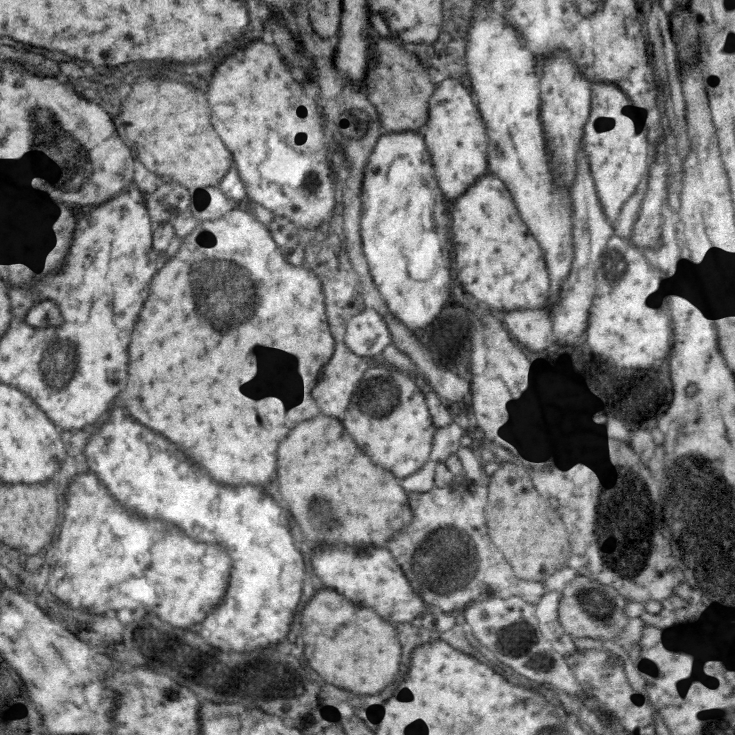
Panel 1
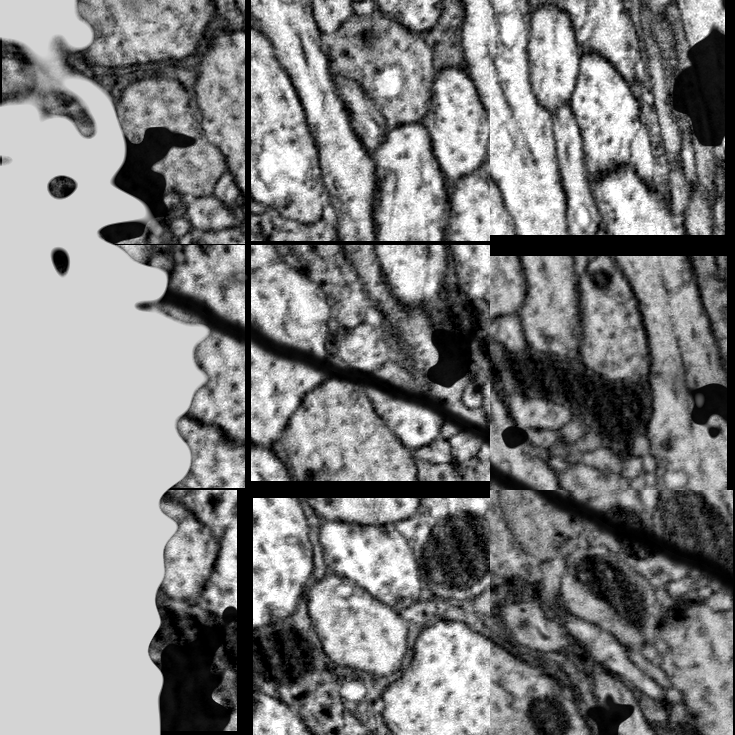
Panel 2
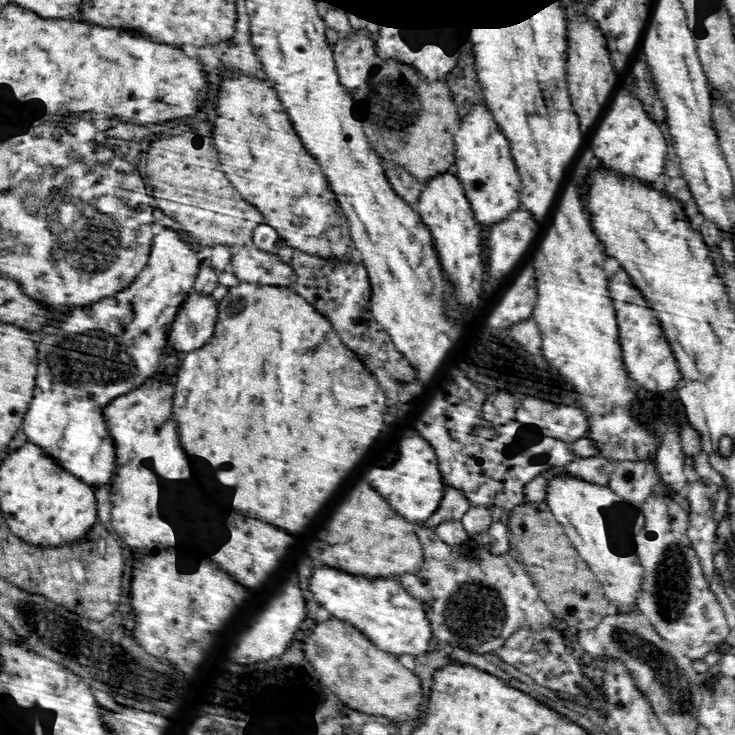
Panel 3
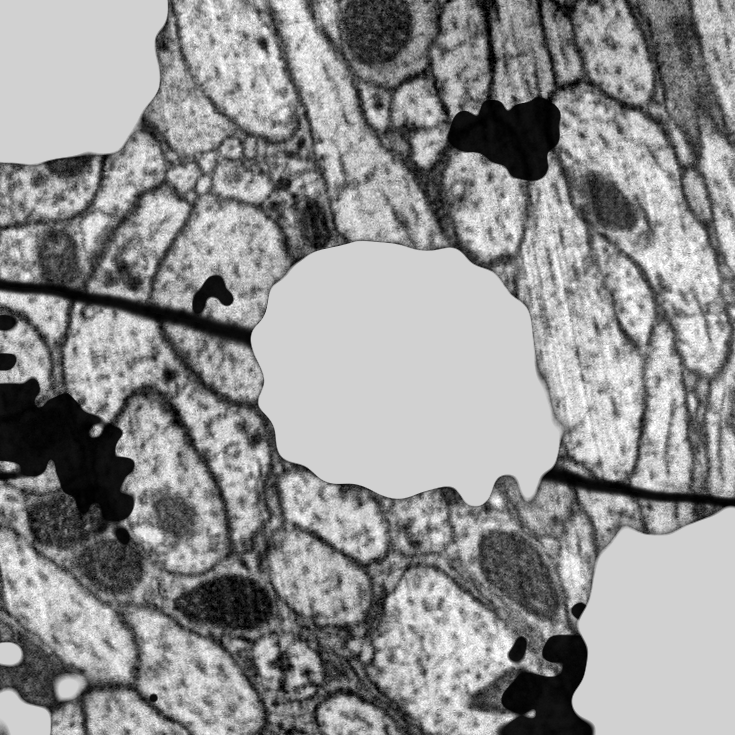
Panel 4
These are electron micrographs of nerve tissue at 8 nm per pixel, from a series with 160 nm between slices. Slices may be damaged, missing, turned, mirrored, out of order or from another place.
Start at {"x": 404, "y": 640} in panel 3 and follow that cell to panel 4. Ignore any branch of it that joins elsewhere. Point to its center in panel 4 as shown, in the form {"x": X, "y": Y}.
{"x": 345, "y": 517}

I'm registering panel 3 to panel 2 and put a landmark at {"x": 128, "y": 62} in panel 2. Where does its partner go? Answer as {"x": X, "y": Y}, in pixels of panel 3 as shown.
{"x": 152, "y": 132}

